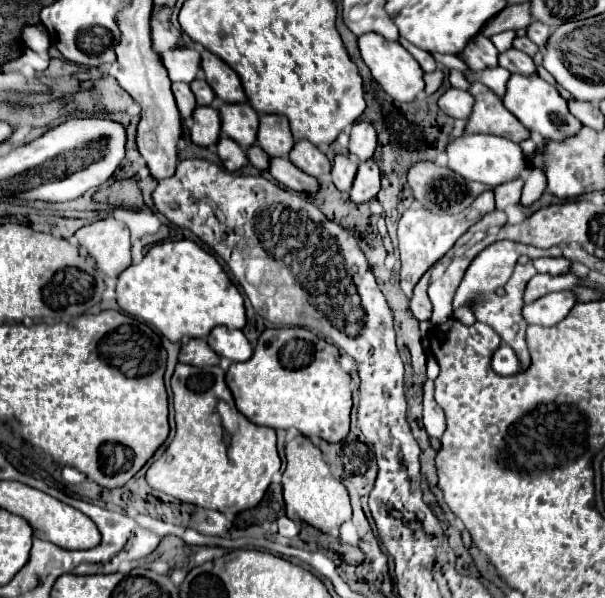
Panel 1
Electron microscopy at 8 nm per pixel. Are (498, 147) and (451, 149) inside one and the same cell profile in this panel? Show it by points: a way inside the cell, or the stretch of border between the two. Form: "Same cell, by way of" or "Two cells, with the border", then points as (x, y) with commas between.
Same cell, by way of (470, 153)

